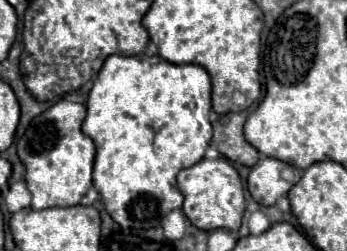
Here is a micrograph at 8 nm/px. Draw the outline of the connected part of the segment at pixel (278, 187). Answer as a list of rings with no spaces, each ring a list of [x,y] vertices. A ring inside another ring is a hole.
[[[260,159],[248,175],[248,191],[260,205],[274,205],[278,197],[286,195],[290,187],[300,179],[302,171],[280,159]]]

